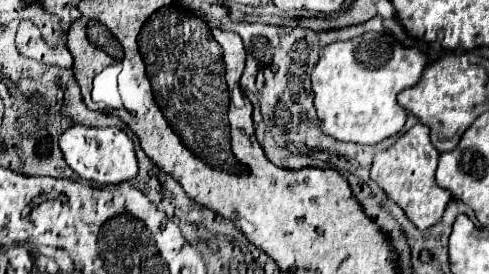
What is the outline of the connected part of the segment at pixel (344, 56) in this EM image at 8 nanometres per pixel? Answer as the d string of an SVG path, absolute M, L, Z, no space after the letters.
M369 31L357 39L337 41L323 47L319 55L319 63L311 73L315 109L317 109L317 117L323 121L323 131L339 141L351 141L363 145L373 145L387 137L397 135L407 121L407 111L397 103L397 95L403 89L417 85L425 67L427 67L427 55L415 47L399 45L399 41L391 33Z

